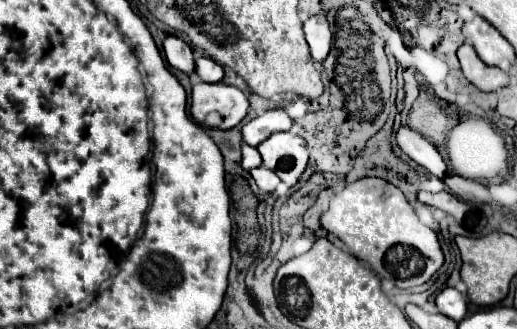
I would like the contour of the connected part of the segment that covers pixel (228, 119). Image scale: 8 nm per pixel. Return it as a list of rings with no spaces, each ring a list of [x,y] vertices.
[[[198,82],[192,88],[190,112],[192,112],[192,118],[200,124],[210,112],[218,112],[224,116],[224,122],[220,128],[228,130],[242,122],[242,118],[248,114],[248,108],[250,108],[248,96],[236,86],[228,86],[222,82],[220,84]]]

